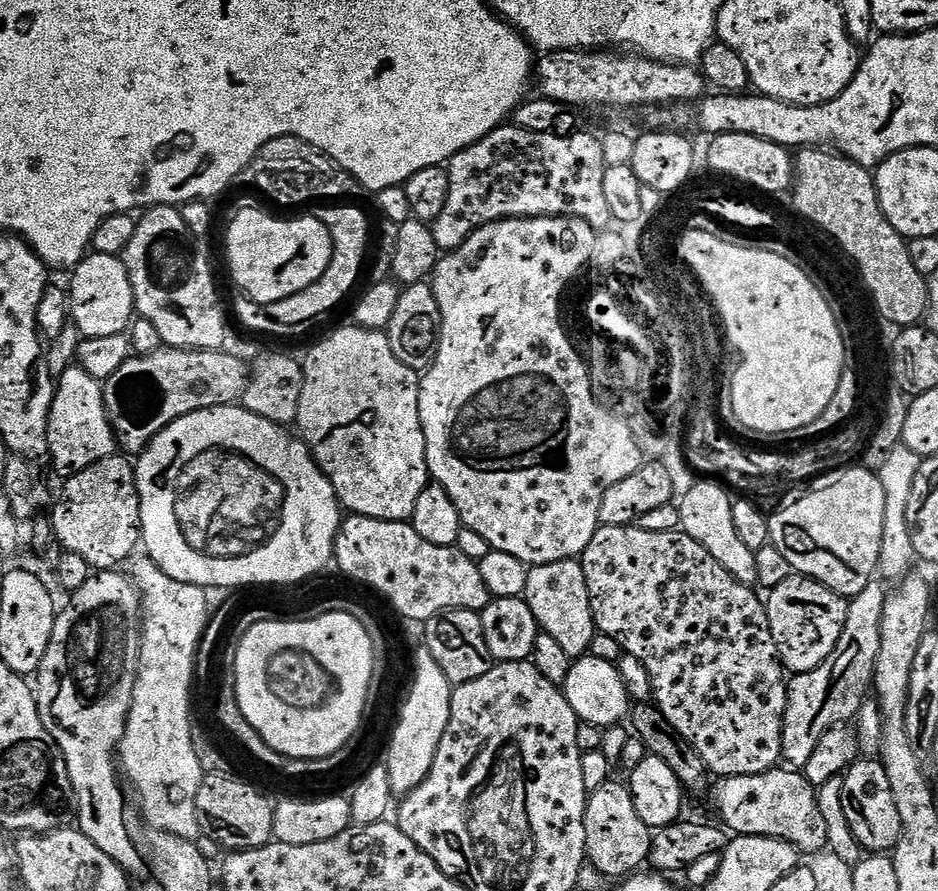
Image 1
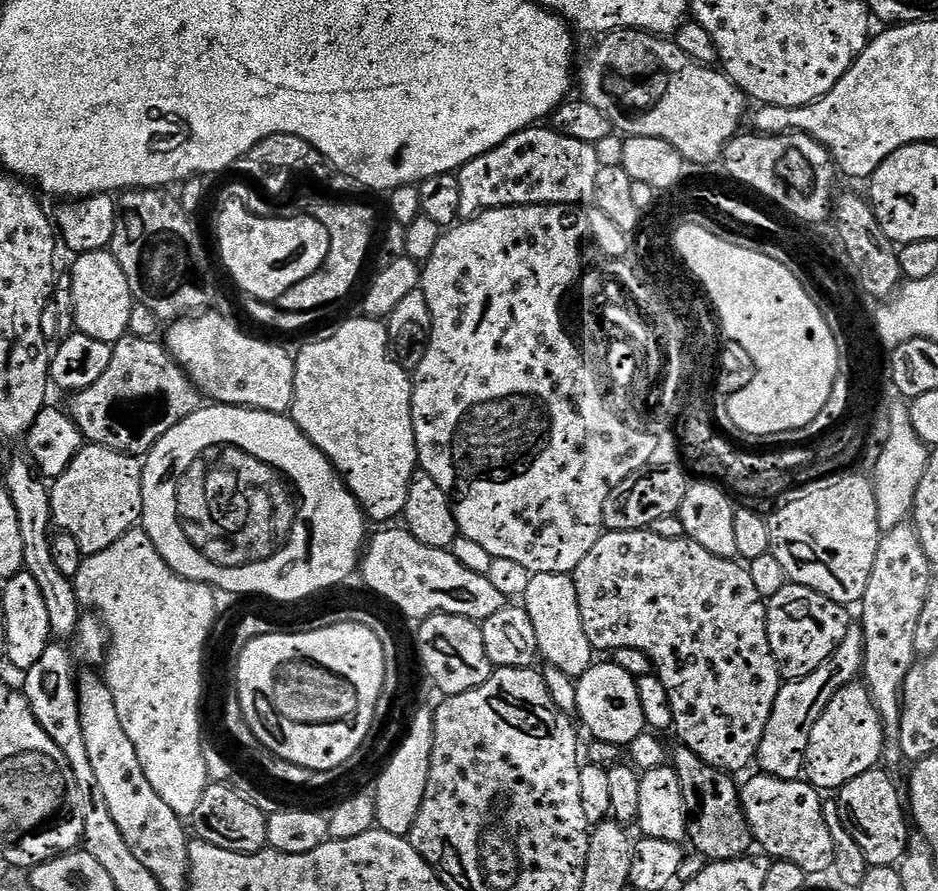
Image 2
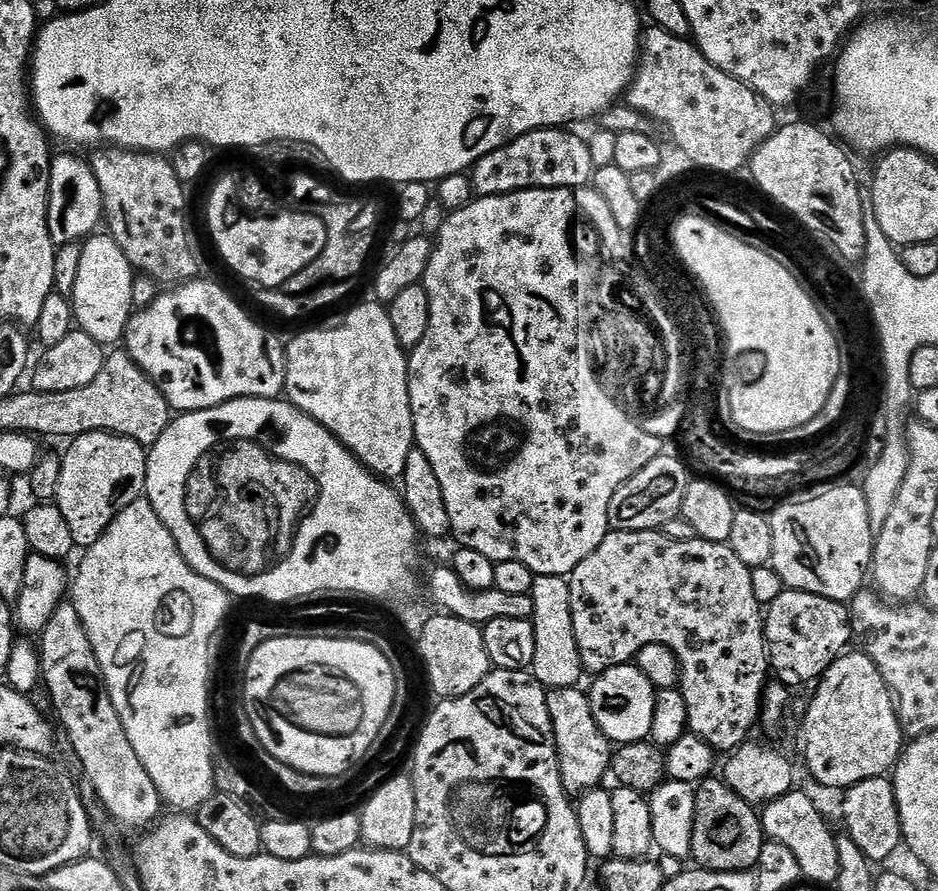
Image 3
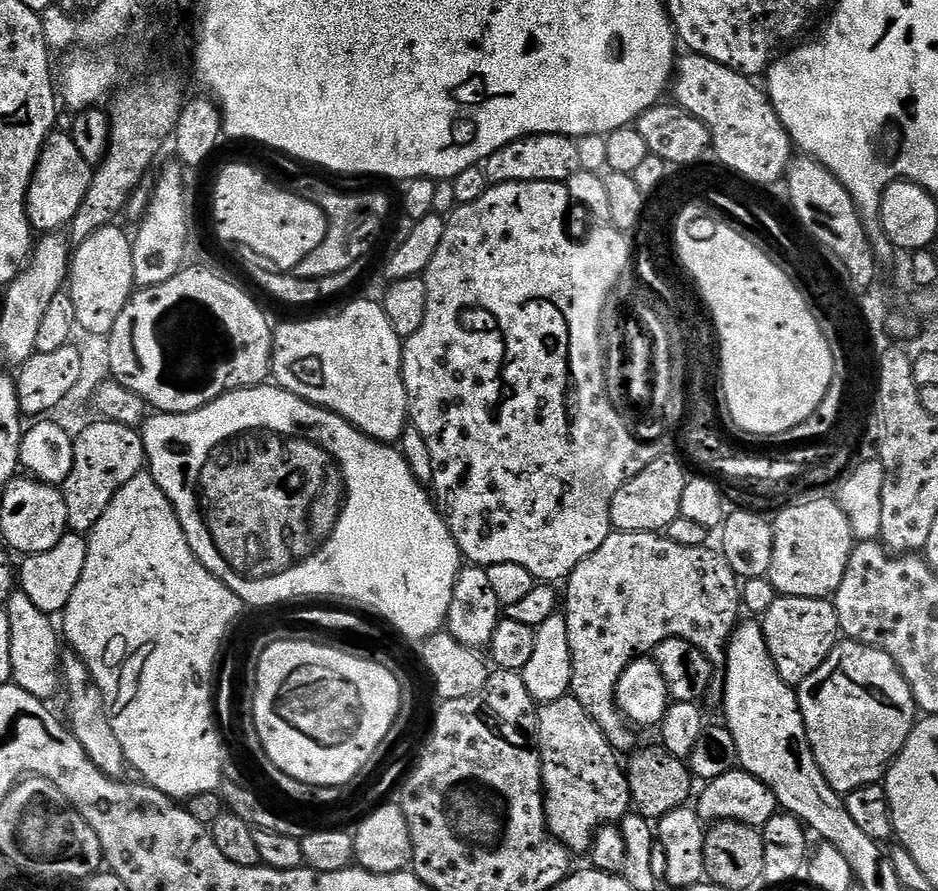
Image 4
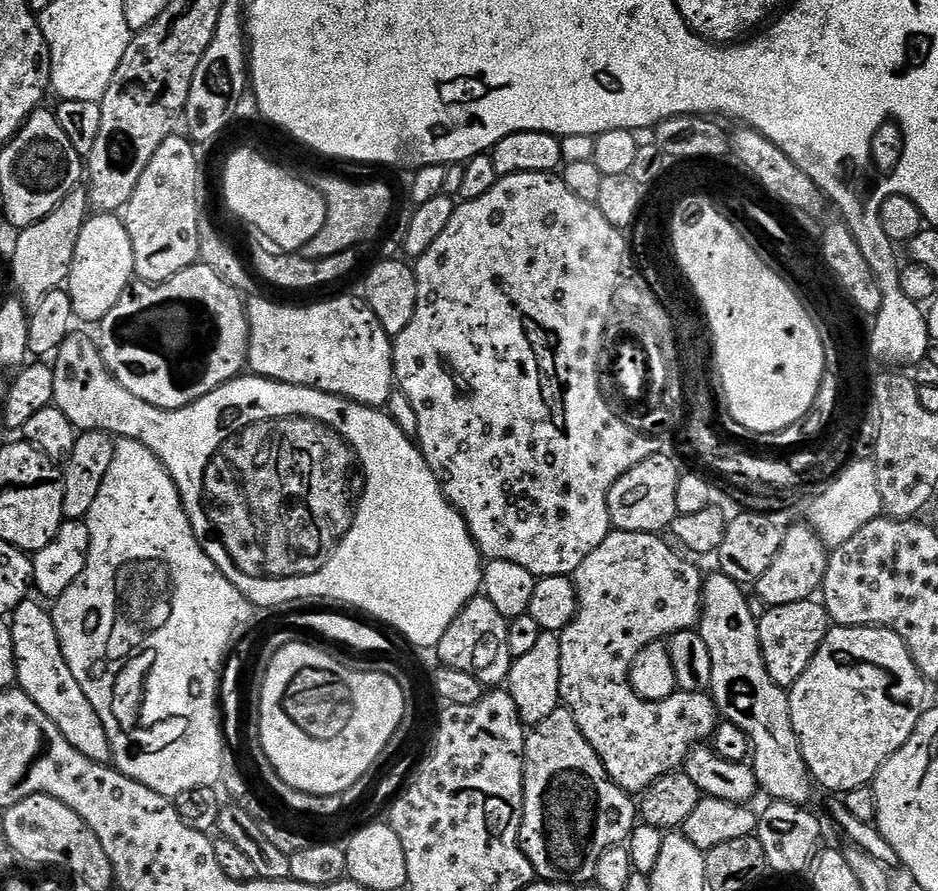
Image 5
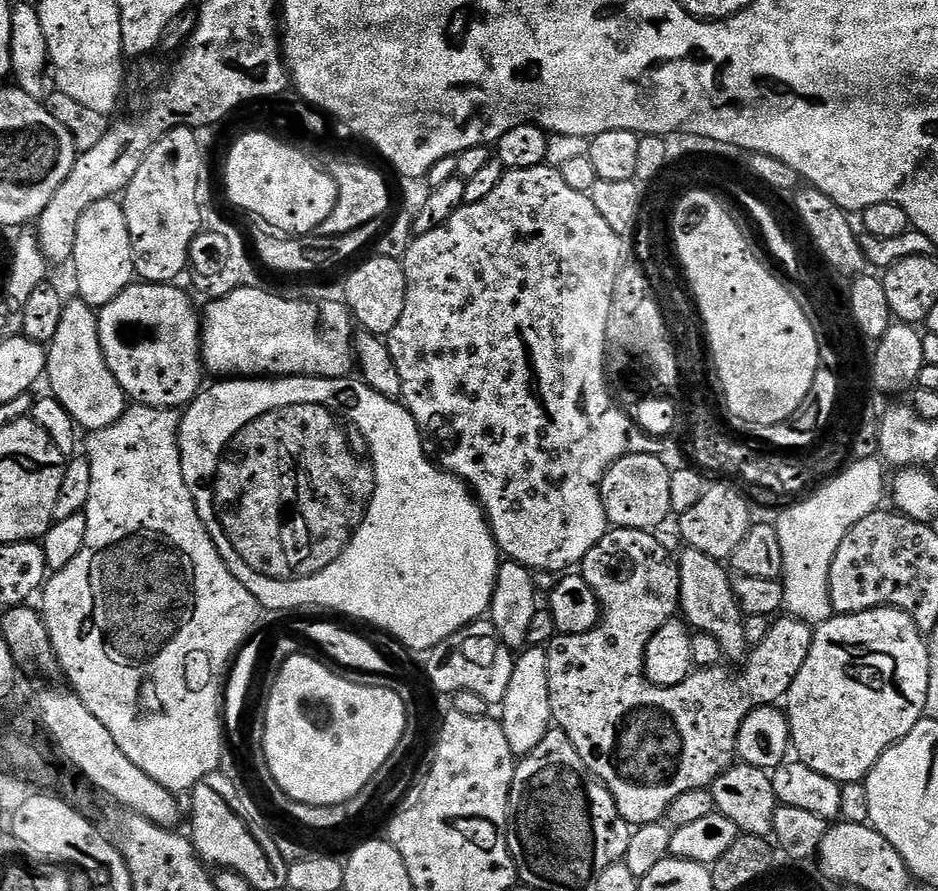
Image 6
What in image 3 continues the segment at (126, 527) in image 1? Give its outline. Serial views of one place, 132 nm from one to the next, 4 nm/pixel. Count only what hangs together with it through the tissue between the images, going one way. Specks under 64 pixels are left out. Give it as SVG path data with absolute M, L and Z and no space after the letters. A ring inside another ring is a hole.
M91 432L75 437L72 444L60 456L62 475L58 478L58 494L54 501L56 508L66 518L66 526L70 526L70 534L74 538L76 548L87 550L102 538L102 534L135 500L145 495L144 487L148 481L148 453L145 445L134 442L129 436L119 436L113 432Z

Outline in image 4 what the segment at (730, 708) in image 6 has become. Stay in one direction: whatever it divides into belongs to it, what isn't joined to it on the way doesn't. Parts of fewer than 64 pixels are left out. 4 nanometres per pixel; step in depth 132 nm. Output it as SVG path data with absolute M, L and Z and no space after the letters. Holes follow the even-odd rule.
M613 530L606 538L606 542L602 542L602 546L598 546L598 550L594 550L594 554L590 554L590 558L578 562L578 566L568 576L566 581L568 601L565 604L563 601L562 615L566 618L566 630L570 634L570 658L572 659L572 691L570 695L578 702L582 702L582 707L586 710L588 717L604 731L604 736L611 742L612 747L621 753L631 753L636 746L634 745L636 742L635 731L627 724L620 709L616 707L618 678L626 670L629 662L639 660L645 654L651 653L652 649L658 646L658 642L662 642L666 638L682 638L686 642L698 646L698 650L702 650L702 654L708 660L713 662L723 661L728 647L728 639L732 637L732 631L736 629L736 625L741 623L742 605L740 603L740 590L742 581L740 577L734 574L730 562L726 562L723 551L717 550L715 547L713 548L711 546L702 548L698 546L678 546L678 542L671 540L667 534L659 532L617 532ZM777 595L774 606L770 606L762 617L762 627L770 658L774 658L781 678L793 686L799 686L814 674L814 670L818 670L818 666L822 666L822 662L826 662L842 636L836 607L828 598L819 600Z

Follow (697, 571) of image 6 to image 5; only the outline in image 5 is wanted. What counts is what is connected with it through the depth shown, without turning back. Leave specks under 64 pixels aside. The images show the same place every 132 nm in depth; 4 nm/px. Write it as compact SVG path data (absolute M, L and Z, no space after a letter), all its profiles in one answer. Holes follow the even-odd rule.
M716 570L704 581L702 593L702 607L698 631L707 649L710 650L713 680L710 687L712 701L716 704L717 713L727 723L738 726L742 734L746 734L750 745L750 763L756 783L761 793L765 792L772 800L781 800L791 804L811 805L814 781L808 772L806 762L802 758L802 746L798 742L798 734L794 734L794 722L790 718L790 702L788 692L770 678L770 670L766 670L766 662L762 658L760 645L760 625L750 614L748 596L741 585L736 584L729 576Z

